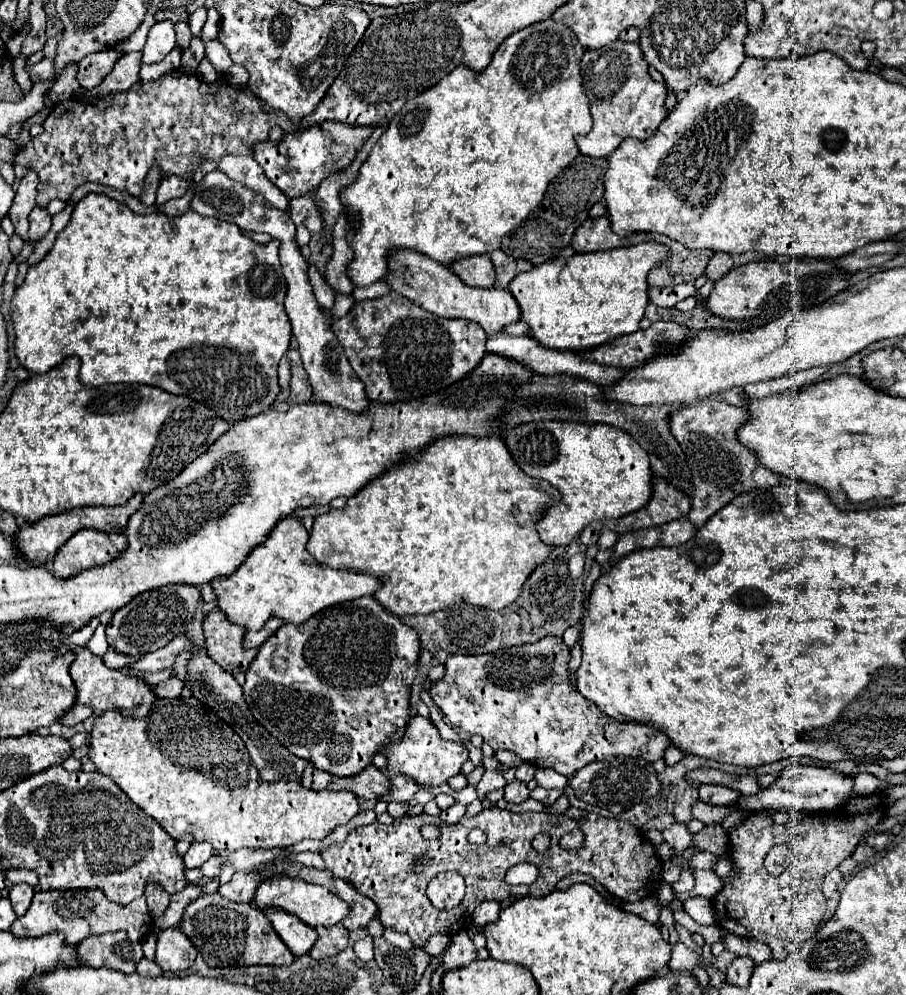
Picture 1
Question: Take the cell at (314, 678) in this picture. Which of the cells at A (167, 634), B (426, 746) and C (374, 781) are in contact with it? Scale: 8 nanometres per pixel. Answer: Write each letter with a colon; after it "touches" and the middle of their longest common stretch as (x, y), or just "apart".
A: apart
B: touches (398, 739)
C: touches (341, 776)

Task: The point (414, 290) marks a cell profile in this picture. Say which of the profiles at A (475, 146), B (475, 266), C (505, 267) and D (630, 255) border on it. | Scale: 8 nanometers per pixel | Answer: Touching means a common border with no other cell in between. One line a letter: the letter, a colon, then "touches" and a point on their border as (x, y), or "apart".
A: touches (414, 250)
B: touches (464, 281)
C: touches (499, 288)
D: touches (516, 302)

